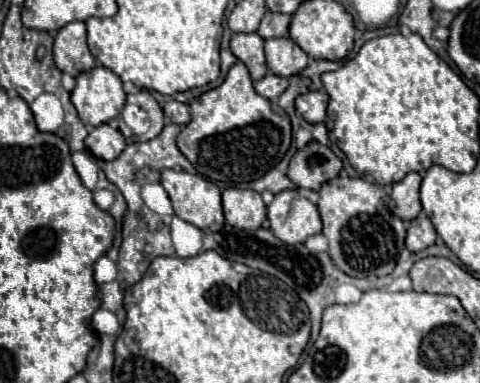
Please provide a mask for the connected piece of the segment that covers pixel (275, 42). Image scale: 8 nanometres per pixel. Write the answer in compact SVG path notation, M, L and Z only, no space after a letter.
M289 37L267 39L265 57L267 57L267 67L275 75L281 75L281 77L293 77L301 73L309 63L307 53L297 43L293 43Z

